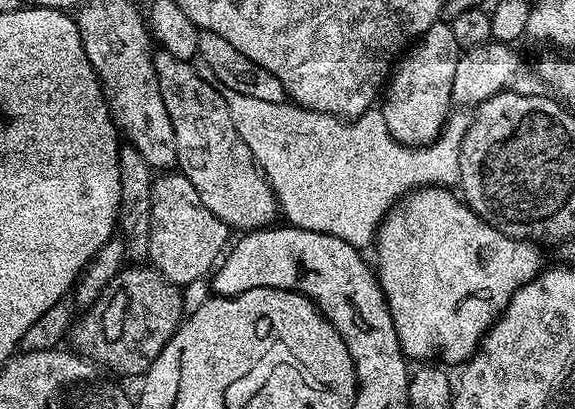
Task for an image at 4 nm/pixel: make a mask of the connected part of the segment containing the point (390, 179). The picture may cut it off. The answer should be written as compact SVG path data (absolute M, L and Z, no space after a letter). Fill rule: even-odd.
M223 89L222 94L225 103L229 107L229 115L233 115L233 127L237 127L237 135L241 135L245 147L249 147L249 151L253 155L255 164L263 170L263 175L271 185L271 190L274 191L275 198L279 200L279 208L282 216L285 218L286 224L296 225L299 229L317 231L325 235L333 235L337 239L345 239L345 243L349 243L355 249L363 251L366 250L366 245L368 248L374 242L379 231L379 224L383 222L387 213L404 195L410 193L412 189L421 189L424 186L451 187L459 180L463 140L472 119L470 112L452 112L443 124L443 130L439 132L439 136L434 141L430 141L427 145L413 146L402 145L400 141L393 139L389 127L385 127L385 119L382 112L375 107L368 109L366 113L363 113L359 117L344 119L342 117L334 117L328 113L319 113L315 109L305 109L303 106L294 104L290 100L285 100L281 103L265 103L262 99L253 99L250 95L241 95L241 91L233 91L232 89Z

